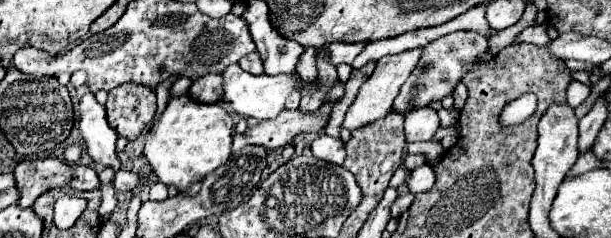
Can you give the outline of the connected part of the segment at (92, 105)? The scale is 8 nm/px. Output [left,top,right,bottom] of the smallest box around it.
[80,93,120,169]

